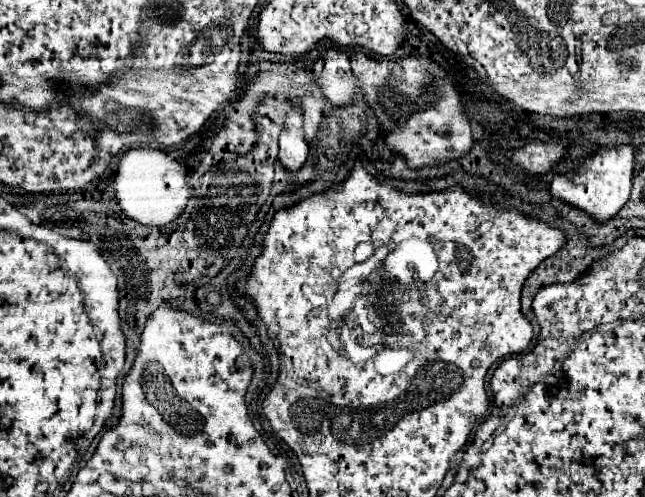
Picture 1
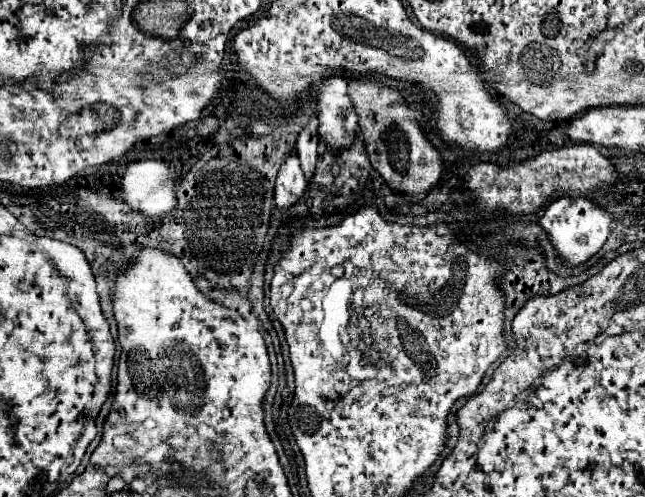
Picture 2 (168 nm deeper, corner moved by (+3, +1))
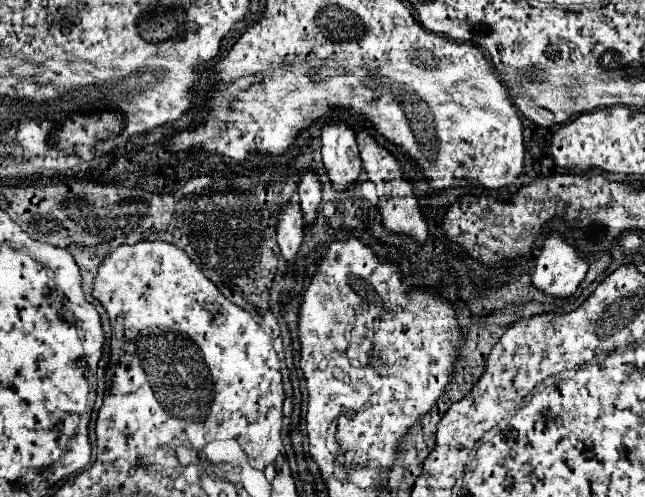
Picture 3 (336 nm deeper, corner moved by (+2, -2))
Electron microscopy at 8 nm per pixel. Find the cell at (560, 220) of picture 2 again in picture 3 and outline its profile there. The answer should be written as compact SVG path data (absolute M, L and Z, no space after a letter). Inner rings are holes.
M554 230L544 238L532 282L536 288L552 296L566 298L574 294L578 284L584 280L588 266L590 258L582 256L570 242L566 242L560 230Z

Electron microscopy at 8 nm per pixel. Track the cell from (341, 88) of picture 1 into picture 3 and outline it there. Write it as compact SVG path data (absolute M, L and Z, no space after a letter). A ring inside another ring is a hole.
M338 120L338 122L330 122L322 128L322 160L324 160L324 168L326 168L328 178L334 188L342 190L348 186L348 182L358 180L358 174L362 170L362 162L360 162L360 152L356 146L354 130L350 128L348 122Z

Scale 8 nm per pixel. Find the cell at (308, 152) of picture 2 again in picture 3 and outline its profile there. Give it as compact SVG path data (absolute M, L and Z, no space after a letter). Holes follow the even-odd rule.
M312 168L304 170L302 180L298 184L298 194L300 194L300 206L306 222L314 222L316 210L322 200L322 184L318 180L318 174Z

